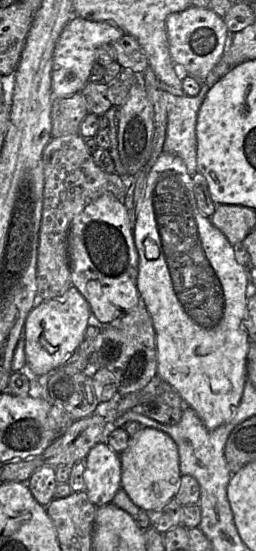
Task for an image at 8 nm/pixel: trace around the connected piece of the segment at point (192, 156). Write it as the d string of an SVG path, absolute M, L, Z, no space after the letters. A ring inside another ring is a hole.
M203 84L194 97L174 96L164 91L163 99L167 111L167 129L163 152L179 157L190 175L197 172L196 121L198 111L210 89Z

